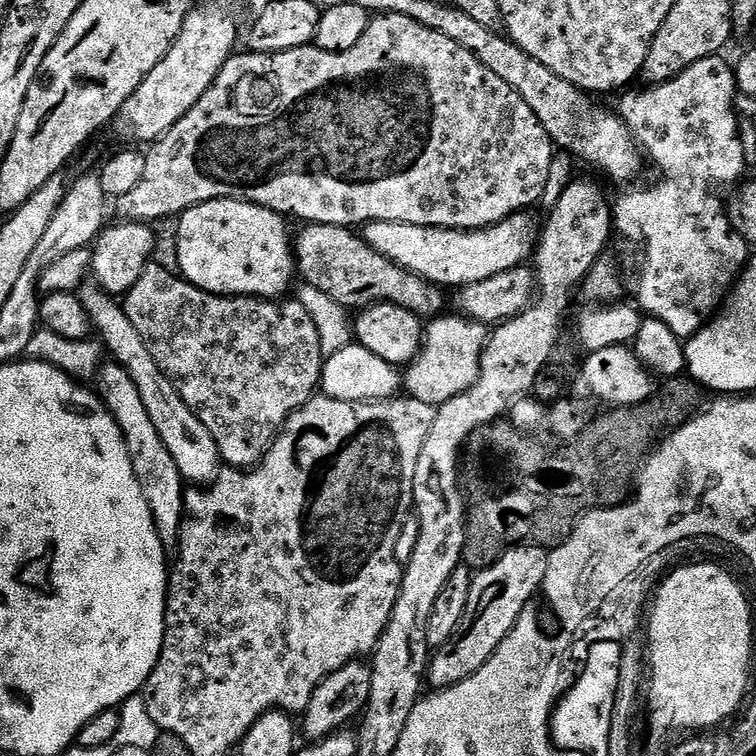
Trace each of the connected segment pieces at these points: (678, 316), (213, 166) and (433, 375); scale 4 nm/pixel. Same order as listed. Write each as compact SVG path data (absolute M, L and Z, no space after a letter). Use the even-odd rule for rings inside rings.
M713 55L710 57L702 58L701 61L694 62L692 66L690 66L686 70L682 70L680 74L678 74L676 77L674 77L670 81L662 82L661 84L657 84L655 86L648 86L645 87L644 90L645 92L632 92L633 90L628 90L623 93L619 97L620 100L620 108L618 107L618 115L621 120L623 120L624 125L629 128L629 130L632 132L632 137L636 139L637 144L640 145L643 155L645 157L648 156L650 159L652 159L652 164L654 167L657 168L658 171L661 172L664 177L661 178L660 181L657 182L657 184L652 184L649 186L649 188L636 188L640 186L632 186L629 187L627 190L621 191L624 192L621 194L620 197L617 198L616 204L615 200L614 203L611 205L611 210L612 210L612 223L614 225L614 232L617 237L621 236L622 239L625 240L626 243L628 244L636 244L636 248L638 251L640 251L640 277L637 278L636 280L636 300L635 303L638 305L640 303L640 308L642 311L644 311L644 314L647 314L651 319L657 320L658 322L666 322L666 326L670 326L670 330L674 330L674 334L678 337L678 339L681 340L681 342L687 342L688 339L696 332L699 332L701 328L704 327L706 321L719 309L720 305L723 304L724 302L724 297L728 295L731 287L733 284L736 282L736 277L740 275L741 272L744 270L744 265L748 263L750 259L750 246L749 244L744 241L740 237L740 233L736 231L735 228L732 227L732 223L729 222L728 217L726 215L726 204L725 201L722 199L721 201L719 200L718 197L715 196L714 193L719 190L719 188L724 188L727 186L727 184L732 184L735 185L737 181L741 179L739 178L740 175L743 174L744 172L744 159L746 159L746 153L744 151L744 143L740 140L740 127L739 127L739 121L738 121L738 115L736 116L736 96L738 97L738 89L736 87L736 74L733 68L733 65L731 63L727 64L726 61L720 60L721 57L719 55Z
M386 14L385 16L377 15L375 18L369 19L366 34L362 34L362 38L358 38L358 42L354 42L354 46L350 46L350 50L345 52L327 52L315 46L307 48L295 48L294 50L286 50L285 52L253 52L251 54L233 54L228 57L228 61L222 66L222 70L208 90L206 94L202 94L202 98L198 98L198 102L193 106L182 119L180 119L172 129L169 130L161 140L155 141L147 149L144 158L144 169L142 170L142 182L138 182L138 186L134 186L134 190L130 190L130 194L122 194L115 197L116 212L121 221L131 222L133 224L151 225L152 220L155 222L164 222L169 218L179 217L181 212L187 208L198 206L202 202L210 202L211 200L245 200L251 204L257 204L263 208L269 208L275 212L279 212L285 218L297 216L300 222L310 224L333 224L334 226L342 226L343 228L352 228L353 226L363 226L374 220L382 222L398 222L399 224L413 224L414 226L430 226L431 228L449 228L450 230L458 230L459 232L473 232L479 228L489 228L498 222L502 222L506 218L510 218L515 212L523 212L531 209L531 204L536 204L544 196L544 187L548 184L548 179L552 176L552 152L554 153L554 145L552 140L546 134L546 130L538 122L538 118L534 114L534 110L530 110L530 106L526 106L526 102L522 102L522 98L514 90L510 90L510 86L506 86L506 82L502 82L502 78L498 78L498 74L494 74L494 70L486 70L486 66L482 66L482 62L478 62L478 58L474 58L474 54L470 54L470 50L466 50L462 46L458 46L458 42L450 42L450 38L446 38L446 34L438 34L438 30L430 30L426 26L422 26L418 22L414 22L412 18L406 18L400 14Z
M441 314L423 329L419 356L407 365L402 376L402 388L411 399L439 406L462 394L478 378L480 351L488 341L490 328L459 314Z

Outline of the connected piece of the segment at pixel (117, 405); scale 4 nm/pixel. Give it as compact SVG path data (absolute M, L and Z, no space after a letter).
M108 362L103 365L99 373L99 391L102 393L104 405L118 422L124 432L124 439L128 441L128 453L134 466L134 474L146 494L146 502L152 511L156 523L156 532L165 546L172 546L180 539L180 521L184 518L184 493L185 485L180 478L178 466L174 466L174 458L164 446L162 438L158 438L158 430L154 430L154 422L146 414L142 406L142 398L138 398L138 390L120 365Z

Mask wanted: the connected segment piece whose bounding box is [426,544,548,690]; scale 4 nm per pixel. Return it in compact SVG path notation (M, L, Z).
M519 544L503 553L495 563L473 575L466 610L457 630L442 647L435 649L428 663L427 683L439 690L464 681L481 669L529 607L528 602L541 591L548 565L547 549L541 545Z

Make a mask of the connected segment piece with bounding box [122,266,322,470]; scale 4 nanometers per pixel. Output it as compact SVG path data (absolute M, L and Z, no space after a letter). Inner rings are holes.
M149 266L144 269L138 282L134 282L132 289L123 297L122 307L126 318L130 318L130 326L134 326L134 330L138 330L142 342L146 342L146 350L150 350L150 358L154 358L154 362L158 362L162 374L178 390L182 402L186 402L186 406L199 418L202 426L206 426L206 430L214 438L220 451L221 461L225 465L237 470L247 470L259 464L260 459L268 453L268 447L272 445L276 435L282 431L288 417L302 406L306 406L306 402L317 395L322 371L318 330L310 316L306 314L306 310L295 298L284 298L277 302L258 296L215 296L212 292L204 292L201 288L196 288L189 280L177 275L175 271Z

